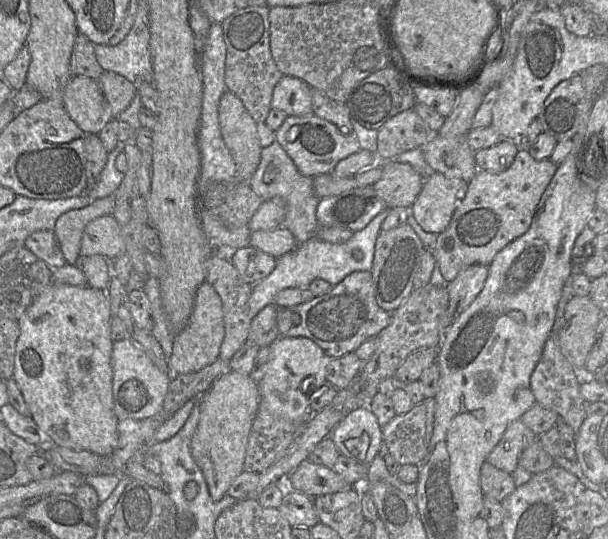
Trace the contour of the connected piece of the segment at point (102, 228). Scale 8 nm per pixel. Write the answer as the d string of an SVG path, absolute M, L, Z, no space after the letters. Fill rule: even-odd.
M112 215L92 220L83 231L80 255L101 255L114 260L126 252L120 227Z

